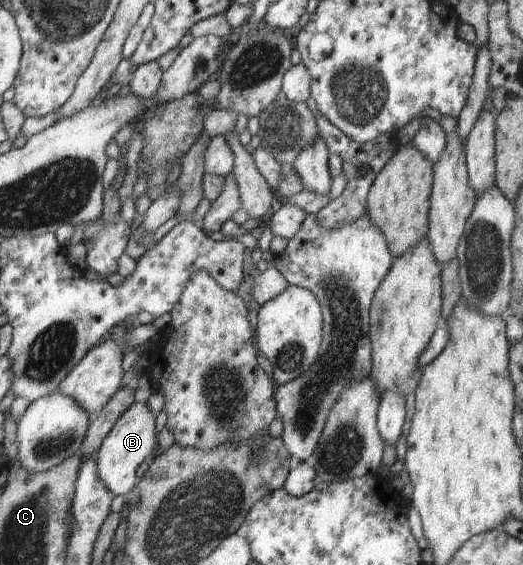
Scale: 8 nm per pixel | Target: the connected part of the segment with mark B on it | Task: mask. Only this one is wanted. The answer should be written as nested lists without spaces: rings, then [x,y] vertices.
[[[133,403],[113,425],[111,432],[104,438],[101,448],[96,452],[96,465],[99,478],[113,496],[124,497],[136,487],[137,468],[153,456],[156,442],[156,417],[143,403]]]

